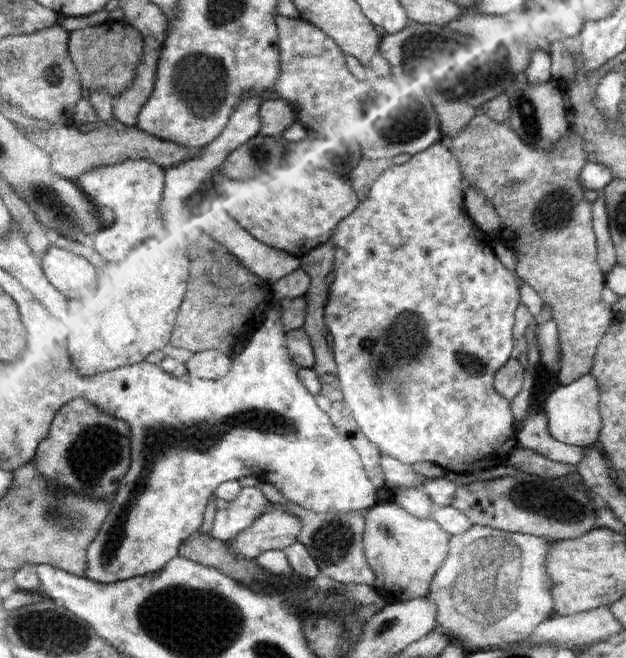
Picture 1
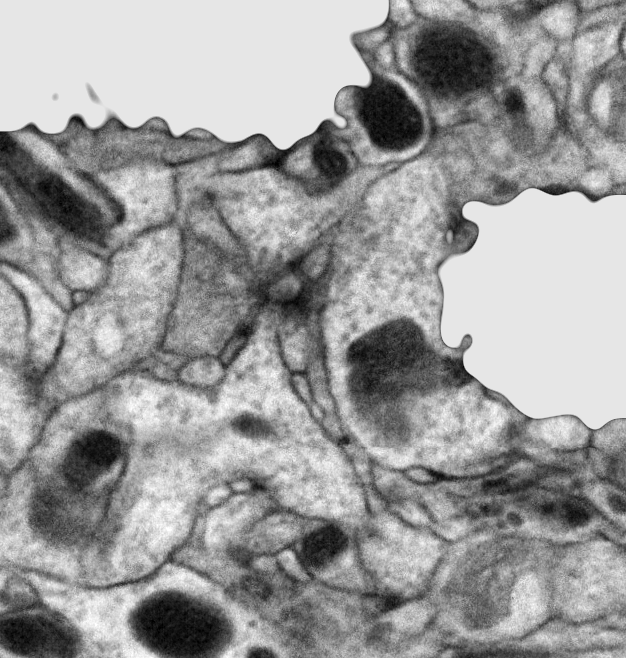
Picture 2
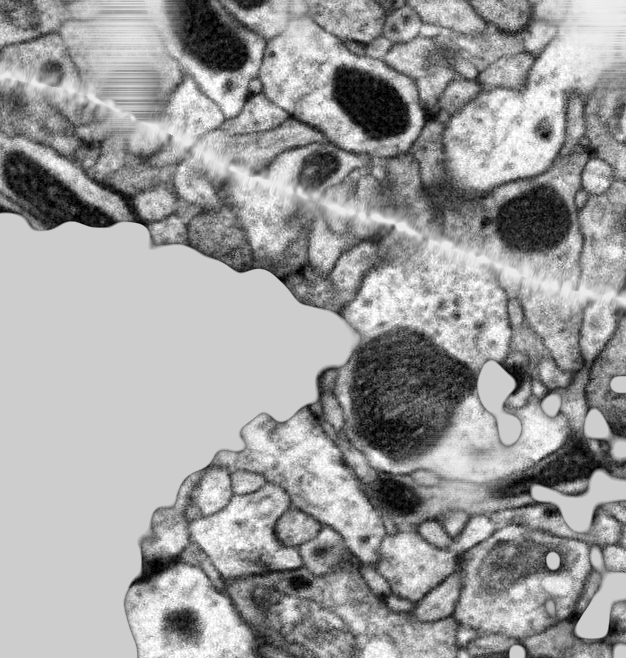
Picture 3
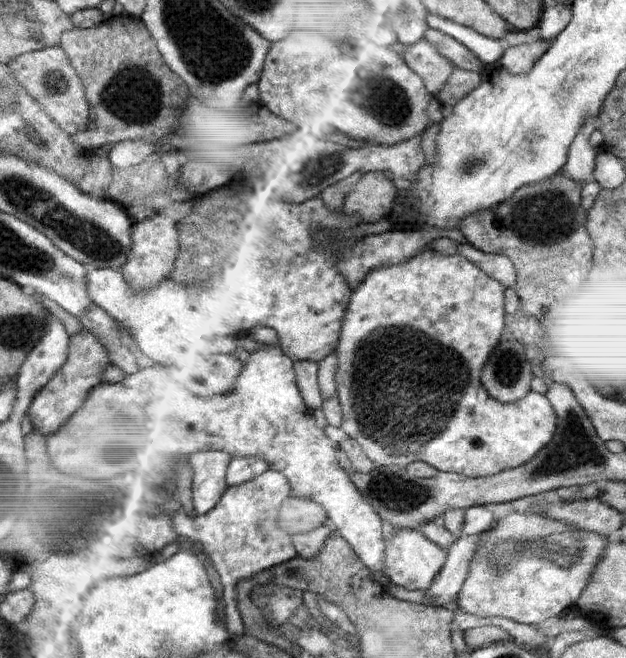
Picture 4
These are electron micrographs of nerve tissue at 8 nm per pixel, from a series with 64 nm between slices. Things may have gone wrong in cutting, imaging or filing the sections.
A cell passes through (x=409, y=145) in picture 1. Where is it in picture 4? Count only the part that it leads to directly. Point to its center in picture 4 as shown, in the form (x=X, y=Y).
(x=371, y=94)

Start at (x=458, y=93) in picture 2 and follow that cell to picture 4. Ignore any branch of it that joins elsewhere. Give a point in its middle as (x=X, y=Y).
(x=435, y=68)

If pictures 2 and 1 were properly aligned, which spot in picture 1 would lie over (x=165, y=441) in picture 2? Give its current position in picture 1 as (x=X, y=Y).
(x=173, y=435)

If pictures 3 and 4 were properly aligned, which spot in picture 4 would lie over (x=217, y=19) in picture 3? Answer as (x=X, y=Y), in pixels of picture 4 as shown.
(x=220, y=28)

